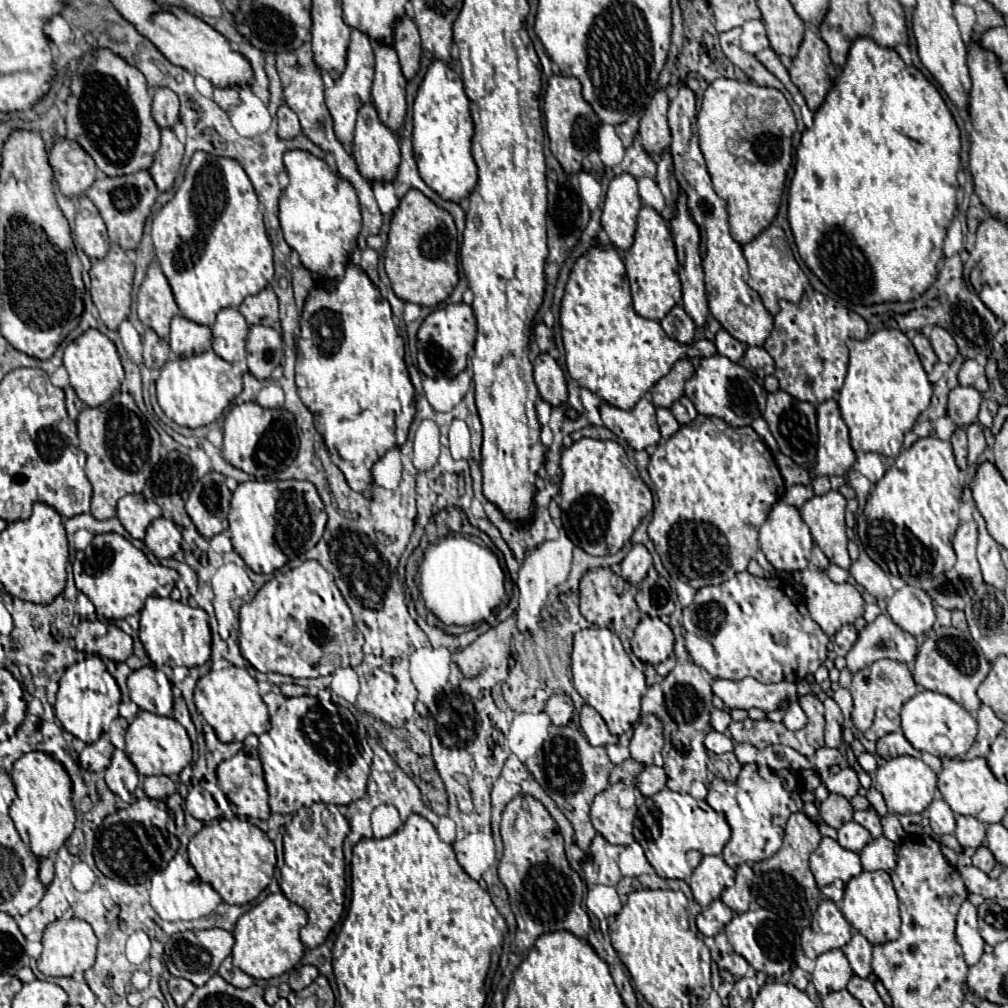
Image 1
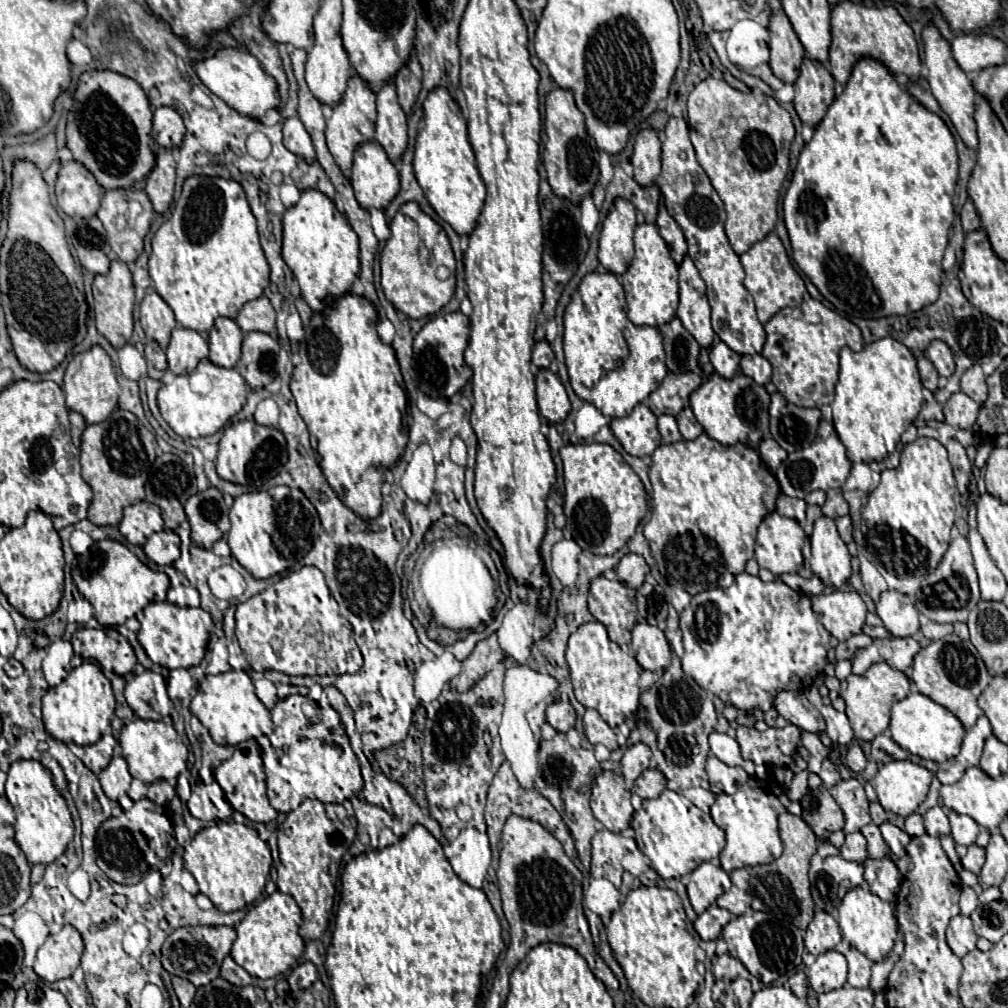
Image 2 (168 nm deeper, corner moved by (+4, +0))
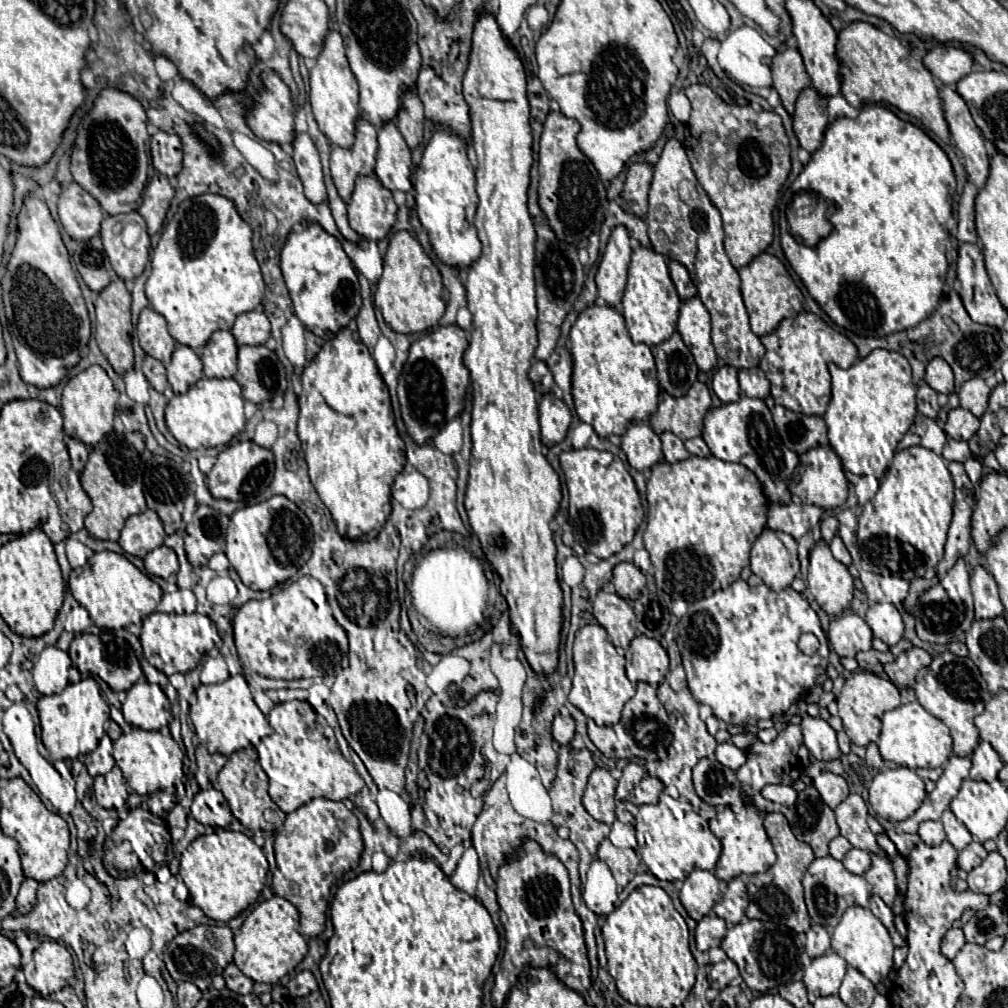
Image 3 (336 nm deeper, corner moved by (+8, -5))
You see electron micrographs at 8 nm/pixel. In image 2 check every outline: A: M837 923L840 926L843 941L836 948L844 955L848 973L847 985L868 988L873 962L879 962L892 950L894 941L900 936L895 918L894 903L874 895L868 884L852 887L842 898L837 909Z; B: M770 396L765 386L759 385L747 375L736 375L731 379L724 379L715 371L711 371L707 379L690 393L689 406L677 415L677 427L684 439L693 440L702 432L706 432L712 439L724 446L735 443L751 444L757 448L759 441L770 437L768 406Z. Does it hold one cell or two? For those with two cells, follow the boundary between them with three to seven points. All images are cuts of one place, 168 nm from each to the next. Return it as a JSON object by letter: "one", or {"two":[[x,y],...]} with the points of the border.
{"A":{"two":[[843,940],[855,946],[872,962]]},"B":{"two":[[689,405],[697,422],[704,431]]}}

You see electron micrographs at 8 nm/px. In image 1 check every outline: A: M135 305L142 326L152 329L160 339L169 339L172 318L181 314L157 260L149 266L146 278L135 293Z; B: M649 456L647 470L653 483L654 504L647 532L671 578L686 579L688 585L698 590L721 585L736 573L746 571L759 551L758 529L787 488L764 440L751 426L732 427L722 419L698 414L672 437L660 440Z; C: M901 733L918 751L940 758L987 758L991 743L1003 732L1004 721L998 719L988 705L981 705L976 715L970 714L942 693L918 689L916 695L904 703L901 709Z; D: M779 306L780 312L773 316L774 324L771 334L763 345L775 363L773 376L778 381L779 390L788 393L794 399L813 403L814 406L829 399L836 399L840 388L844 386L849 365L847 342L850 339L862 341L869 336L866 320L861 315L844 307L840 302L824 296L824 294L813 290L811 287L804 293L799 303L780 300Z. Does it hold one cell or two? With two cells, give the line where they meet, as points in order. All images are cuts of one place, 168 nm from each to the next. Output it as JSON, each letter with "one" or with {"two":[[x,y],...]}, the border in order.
{"A":"one","B":"one","C":{"two":[[975,715],[974,720],[977,730],[974,742],[964,754],[964,757]]},"D":"one"}

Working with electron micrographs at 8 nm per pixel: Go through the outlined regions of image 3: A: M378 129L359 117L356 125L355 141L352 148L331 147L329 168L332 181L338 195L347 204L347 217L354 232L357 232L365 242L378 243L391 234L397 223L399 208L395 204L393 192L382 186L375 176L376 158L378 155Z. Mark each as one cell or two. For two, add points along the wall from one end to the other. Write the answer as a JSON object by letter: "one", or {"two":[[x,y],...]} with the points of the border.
{"A":{"two":[[374,175],[363,174],[354,182],[354,189],[347,204]]}}

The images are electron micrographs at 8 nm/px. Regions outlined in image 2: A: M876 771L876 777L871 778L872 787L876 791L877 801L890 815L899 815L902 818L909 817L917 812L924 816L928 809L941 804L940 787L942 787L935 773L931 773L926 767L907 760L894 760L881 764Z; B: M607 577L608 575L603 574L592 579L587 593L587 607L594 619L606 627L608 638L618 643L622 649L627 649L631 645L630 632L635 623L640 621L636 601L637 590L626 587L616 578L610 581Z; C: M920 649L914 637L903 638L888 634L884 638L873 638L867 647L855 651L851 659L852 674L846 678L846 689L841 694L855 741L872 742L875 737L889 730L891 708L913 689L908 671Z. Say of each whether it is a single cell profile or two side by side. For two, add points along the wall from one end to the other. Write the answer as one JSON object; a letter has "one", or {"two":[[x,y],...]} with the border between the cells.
{"A":{"two":[[933,774],[926,797],[918,805],[917,811]]},"B":"one","C":{"two":[[907,672],[881,661],[872,664],[862,674],[852,674]]}}

